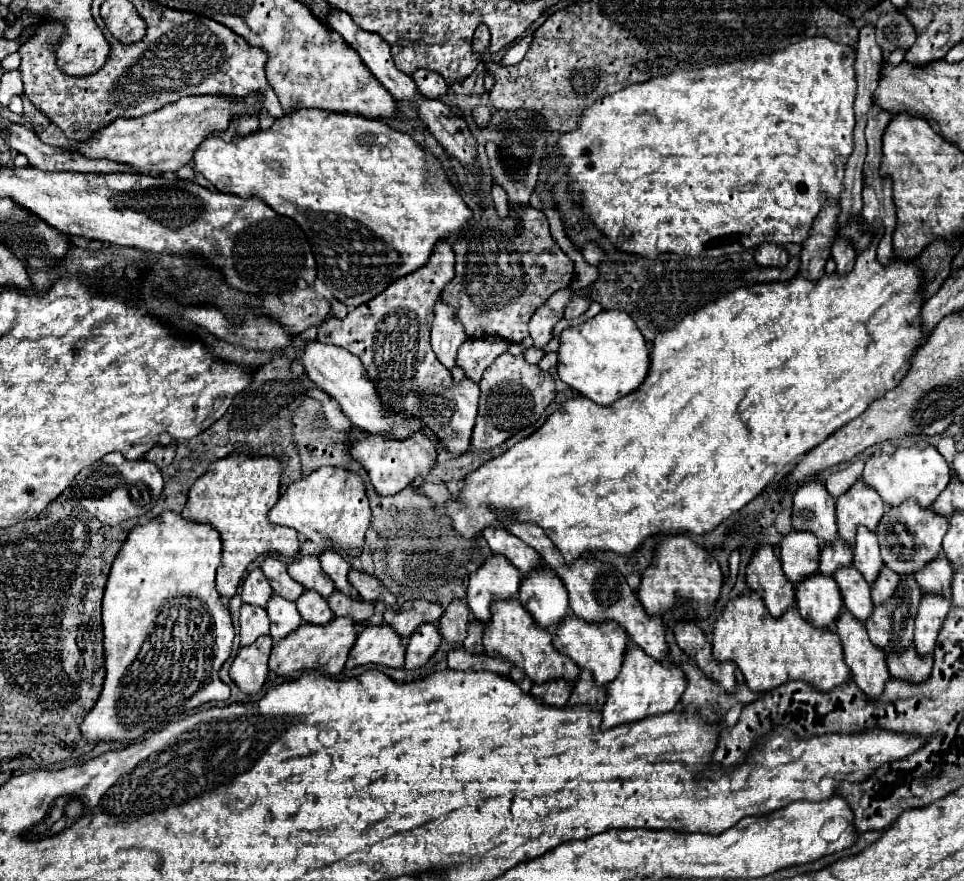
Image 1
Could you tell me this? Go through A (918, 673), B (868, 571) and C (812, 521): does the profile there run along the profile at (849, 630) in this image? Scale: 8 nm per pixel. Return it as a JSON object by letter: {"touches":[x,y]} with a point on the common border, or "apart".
{"A":{"touches":[887,667]},"B":"apart","C":"apart"}

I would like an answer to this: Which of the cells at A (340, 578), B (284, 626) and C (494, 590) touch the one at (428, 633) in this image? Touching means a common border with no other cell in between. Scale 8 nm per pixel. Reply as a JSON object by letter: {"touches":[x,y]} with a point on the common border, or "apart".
{"A":"apart","B":"apart","C":"apart"}

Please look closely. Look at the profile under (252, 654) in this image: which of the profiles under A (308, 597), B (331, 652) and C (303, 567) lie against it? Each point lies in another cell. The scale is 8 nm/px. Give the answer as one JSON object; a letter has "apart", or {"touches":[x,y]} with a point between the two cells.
{"A":"apart","B":{"touches":[268,657]},"C":"apart"}

